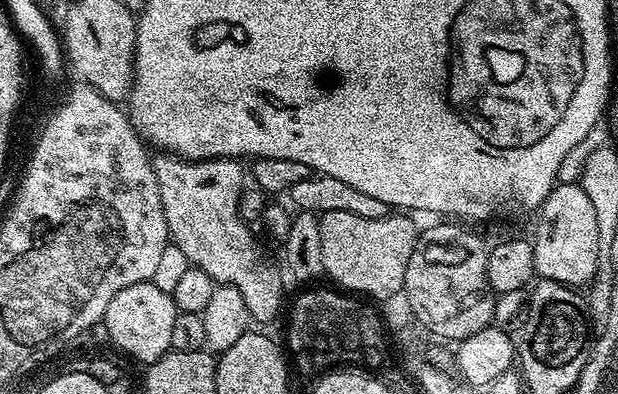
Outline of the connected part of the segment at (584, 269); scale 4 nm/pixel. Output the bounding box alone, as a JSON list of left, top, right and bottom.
[533,183,597,290]

